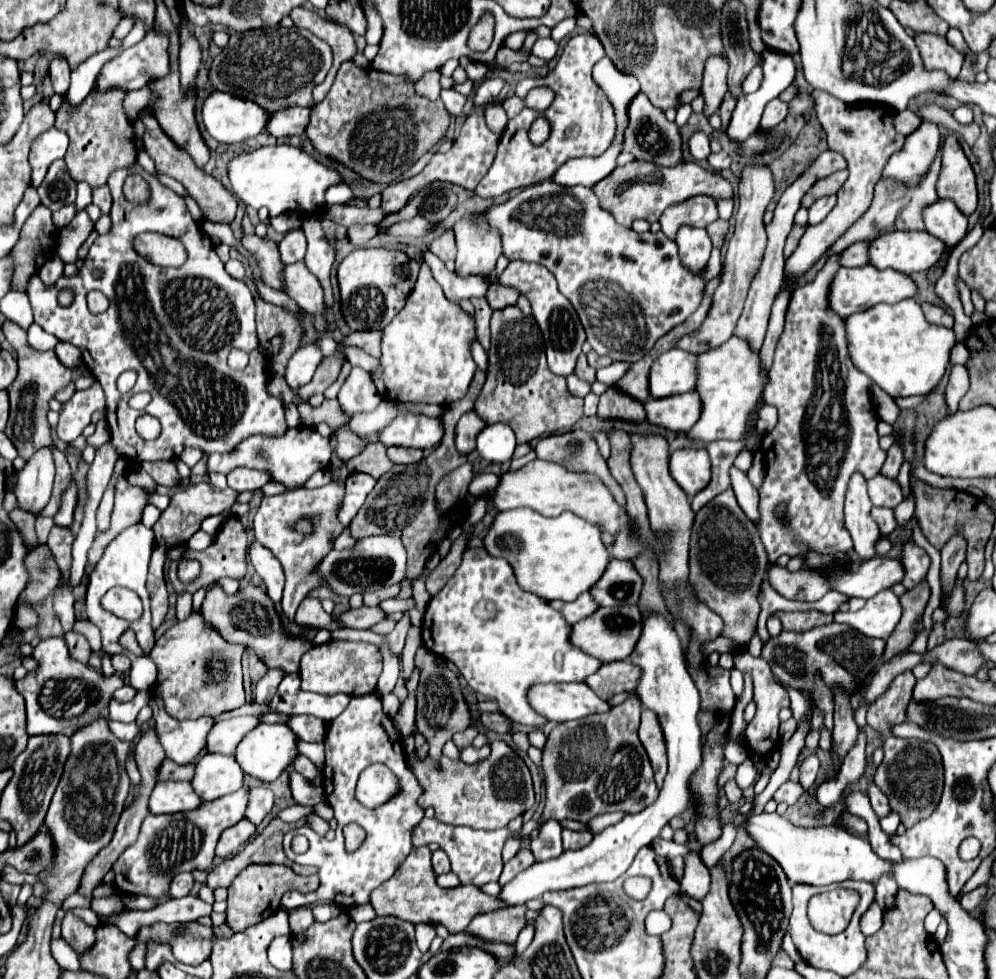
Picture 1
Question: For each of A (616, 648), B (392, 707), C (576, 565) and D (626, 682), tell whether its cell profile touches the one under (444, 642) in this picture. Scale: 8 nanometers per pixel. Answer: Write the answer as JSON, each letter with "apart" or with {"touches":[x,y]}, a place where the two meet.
{"A":{"touches":[580,649]},"B":"apart","C":{"touches":[514,575]},"D":{"touches":[593,673]}}

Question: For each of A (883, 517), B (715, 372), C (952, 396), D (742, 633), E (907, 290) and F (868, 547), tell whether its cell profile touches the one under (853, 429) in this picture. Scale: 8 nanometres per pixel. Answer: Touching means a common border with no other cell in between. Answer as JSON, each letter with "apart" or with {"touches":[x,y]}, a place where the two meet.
{"A":"apart","B":{"touches":[764,386]},"C":"apart","D":{"touches":[762,544]},"E":{"touches":[827,296]},"F":{"touches":[852,474]}}

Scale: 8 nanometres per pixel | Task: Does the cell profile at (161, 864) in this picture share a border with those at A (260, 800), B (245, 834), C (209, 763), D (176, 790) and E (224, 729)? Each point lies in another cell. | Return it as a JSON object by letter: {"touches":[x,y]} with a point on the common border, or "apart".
{"A":{"touches":[246,803]},"B":{"touches":[222,832]},"C":{"touches":[223,796]},"D":{"touches":[175,812]},"E":"apart"}

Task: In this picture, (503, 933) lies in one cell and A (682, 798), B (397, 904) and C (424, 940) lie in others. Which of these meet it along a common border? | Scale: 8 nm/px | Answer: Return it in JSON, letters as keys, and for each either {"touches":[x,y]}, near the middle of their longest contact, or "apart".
{"A":{"touches":[512,906]},"B":{"touches":[480,913]},"C":"apart"}

